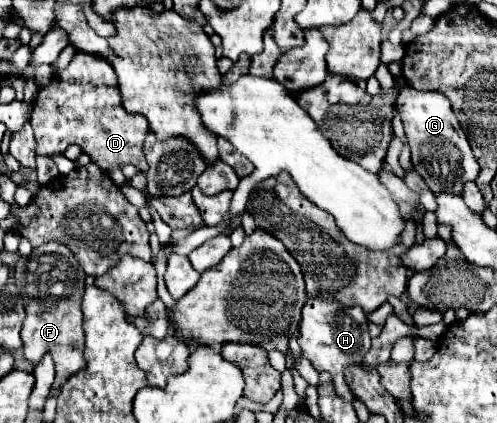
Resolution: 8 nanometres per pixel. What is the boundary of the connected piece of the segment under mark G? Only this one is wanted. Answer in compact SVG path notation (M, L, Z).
M406 85L396 101L396 109L400 113L408 145L412 149L412 165L422 175L430 191L436 195L462 195L462 185L478 177L480 165L472 155L468 137L462 131L446 95L436 91L418 91Z

